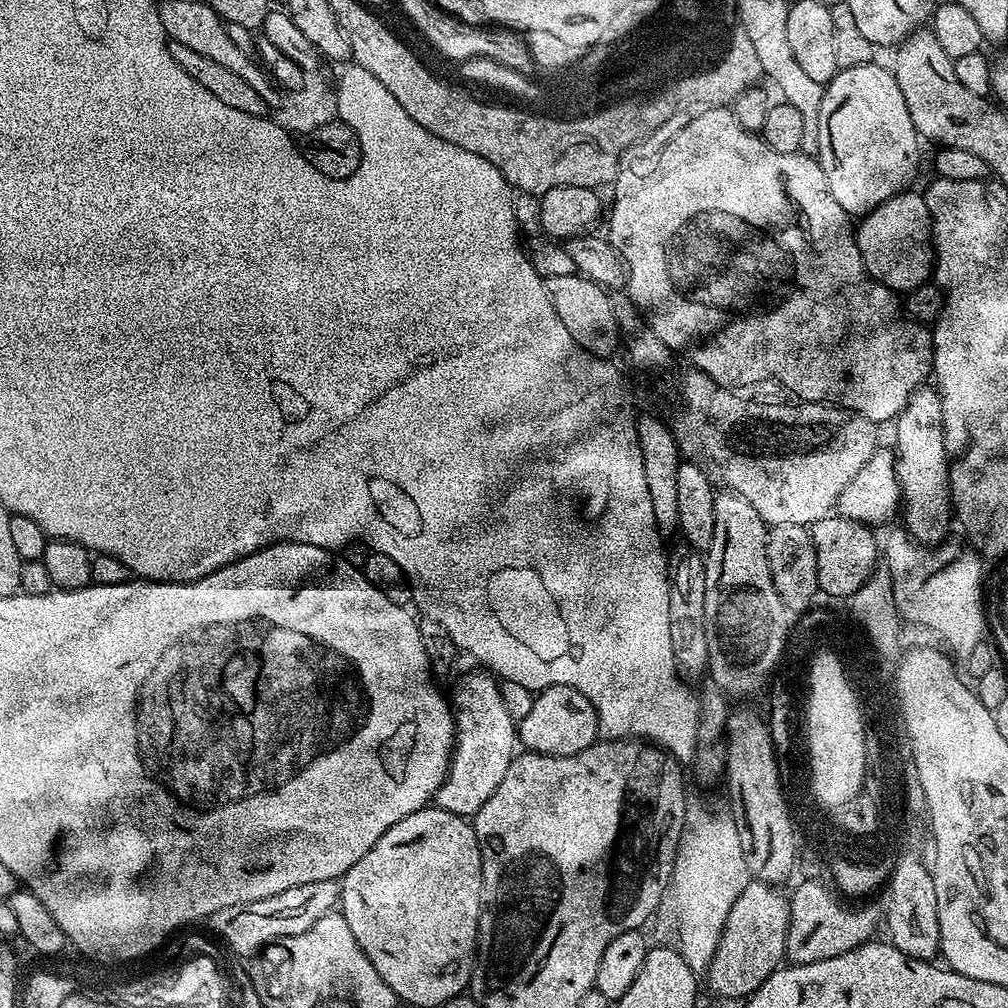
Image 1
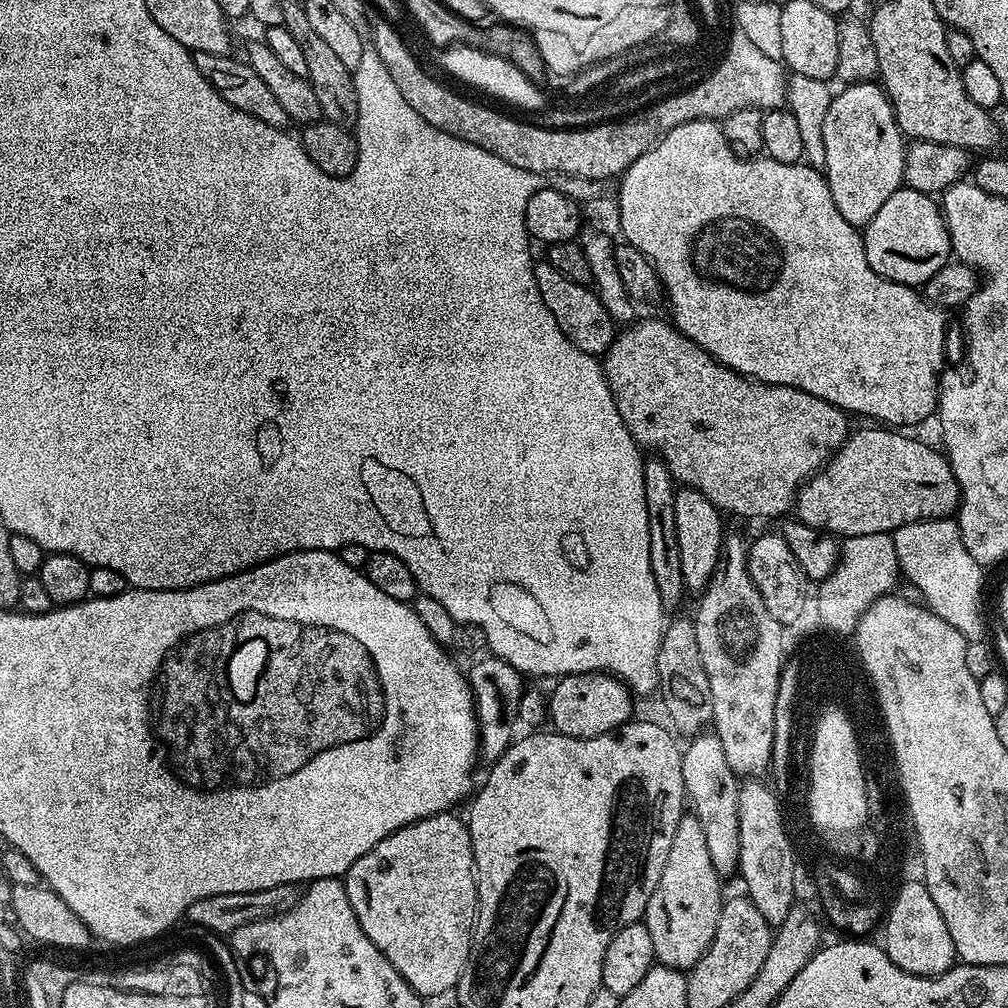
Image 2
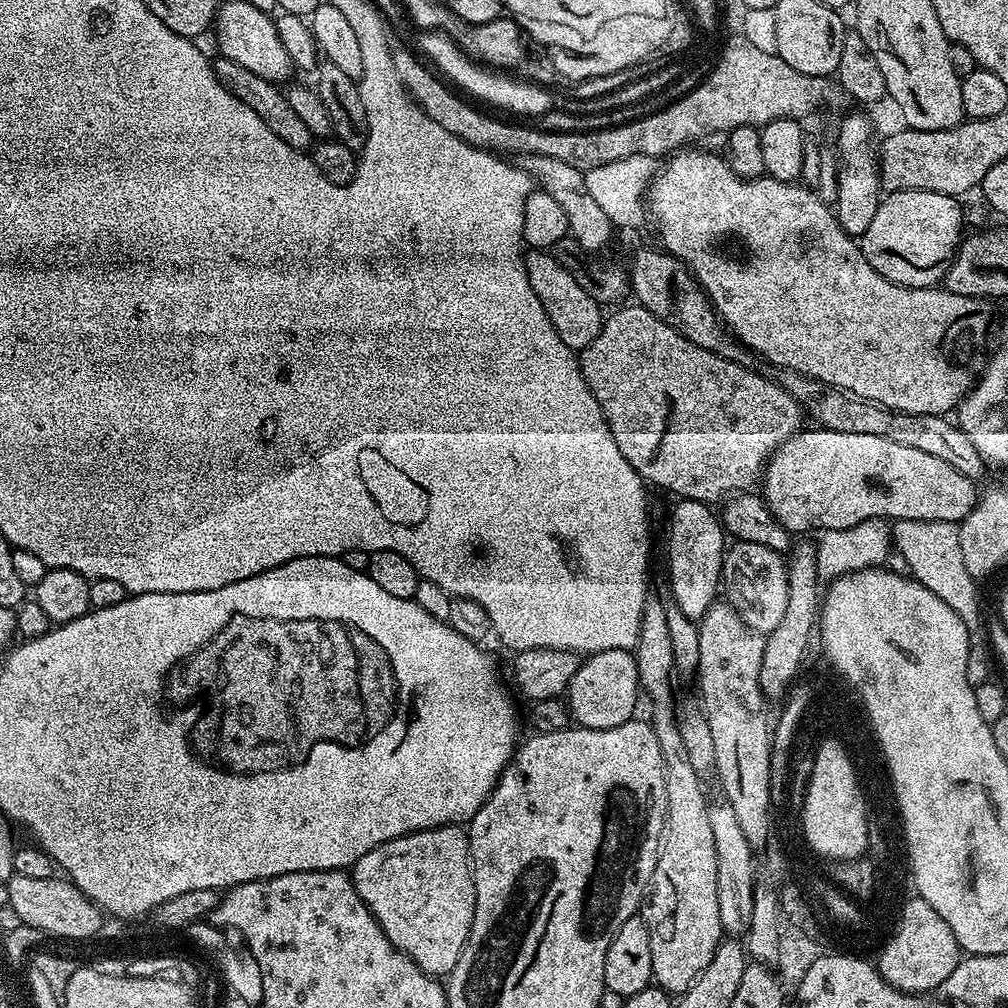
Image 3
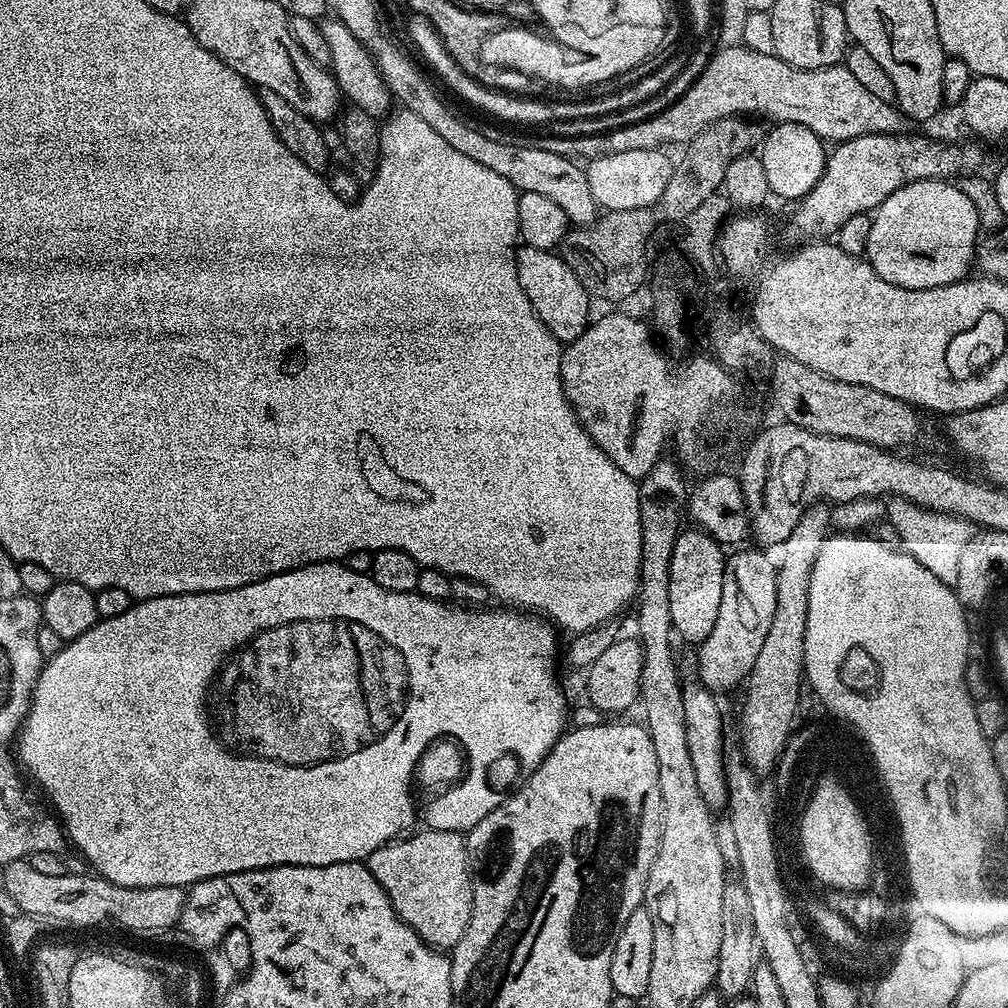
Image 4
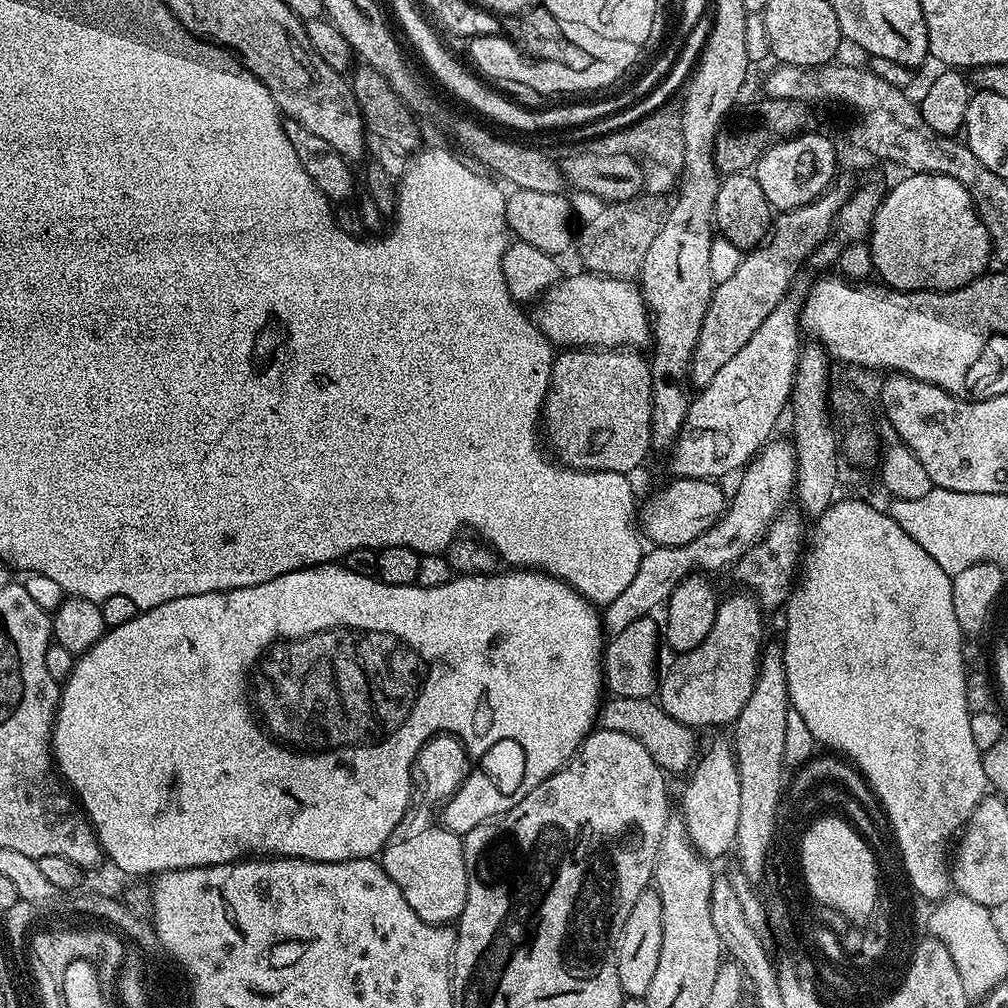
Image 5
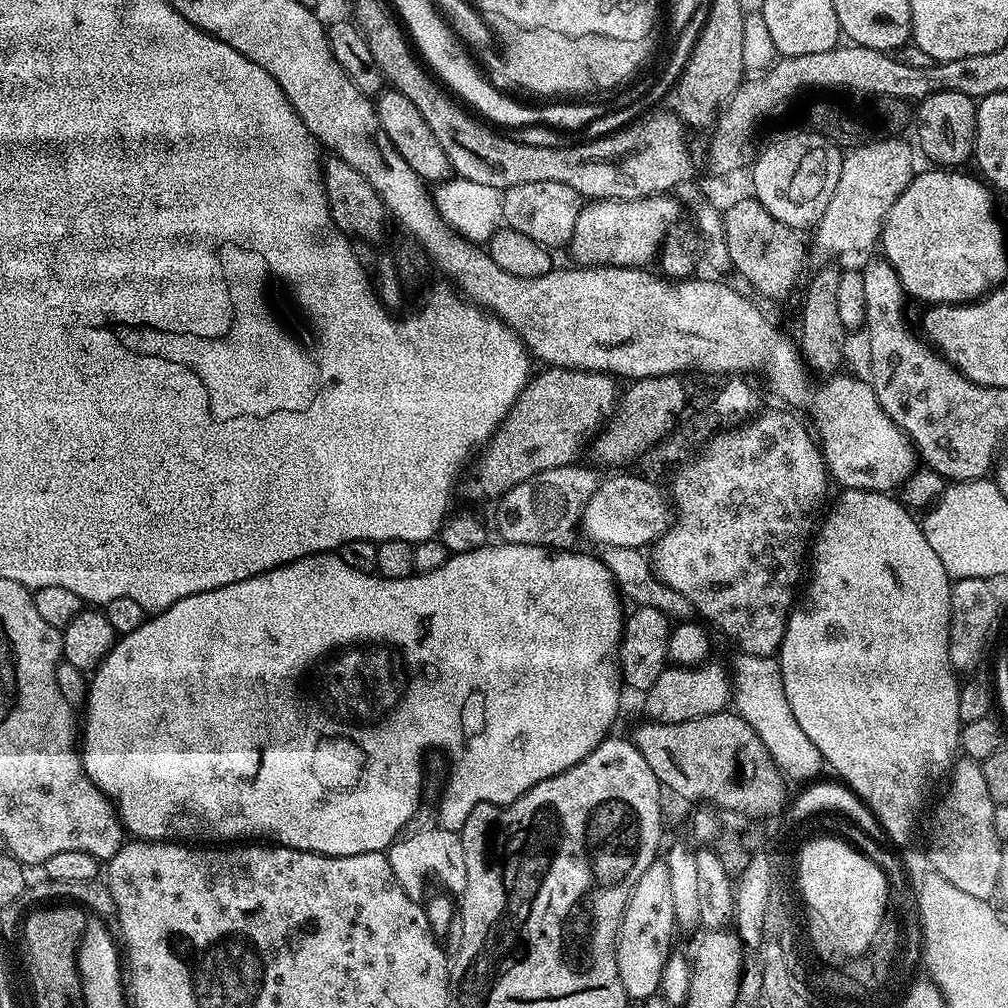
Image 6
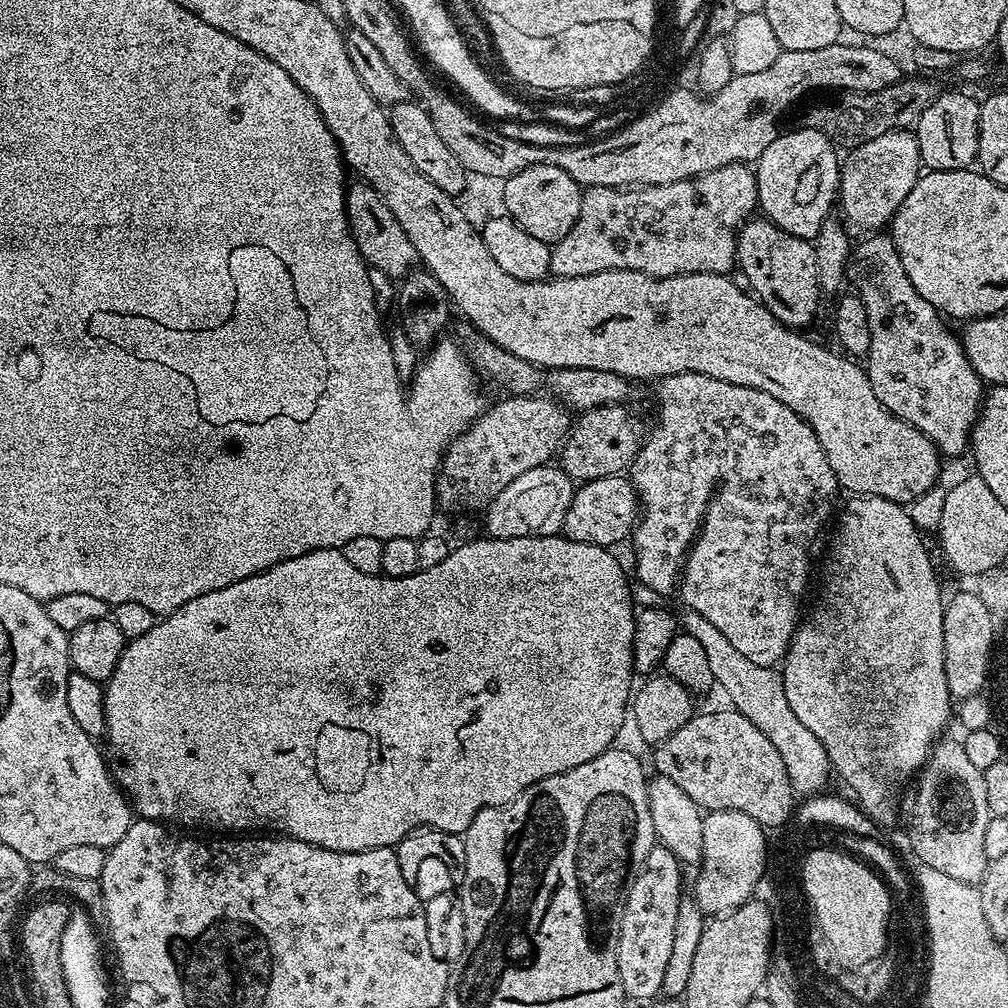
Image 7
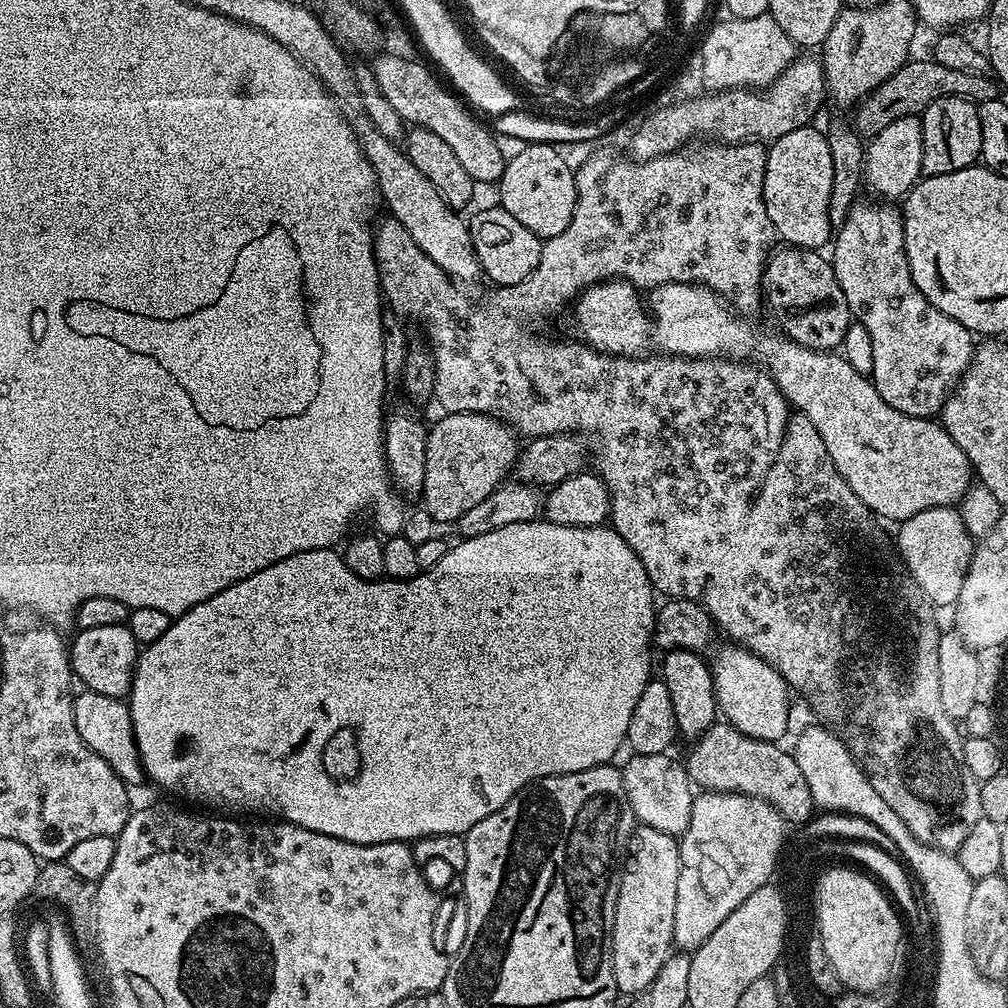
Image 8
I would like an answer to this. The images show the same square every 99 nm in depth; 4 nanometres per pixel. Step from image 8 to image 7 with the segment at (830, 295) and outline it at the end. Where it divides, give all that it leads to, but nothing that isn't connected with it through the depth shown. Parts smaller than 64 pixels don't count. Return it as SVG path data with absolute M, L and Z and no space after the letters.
M749 218L740 225L740 231L736 234L736 258L739 271L744 271L748 279L747 287L751 289L757 300L778 318L787 328L804 330L804 327L816 316L820 308L822 293L820 291L820 279L816 273L816 250L812 240L803 240L801 236L790 234L782 230L776 223L767 218Z

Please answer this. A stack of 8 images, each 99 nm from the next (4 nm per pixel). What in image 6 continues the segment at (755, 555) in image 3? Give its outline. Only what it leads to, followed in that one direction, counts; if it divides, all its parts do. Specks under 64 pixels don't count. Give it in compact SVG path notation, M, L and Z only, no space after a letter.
M705 662L695 666L668 666L665 672L657 671L650 690L643 697L644 704L648 707L647 715L660 723L682 723L725 711L733 699L733 681L730 679L729 669L727 672L722 665L712 663Z

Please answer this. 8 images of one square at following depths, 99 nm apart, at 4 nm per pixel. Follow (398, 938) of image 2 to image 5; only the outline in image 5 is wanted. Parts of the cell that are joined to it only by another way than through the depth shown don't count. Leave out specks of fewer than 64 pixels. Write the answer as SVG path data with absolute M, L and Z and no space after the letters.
M443 826L427 828L422 834L414 834L414 838L406 838L406 842L388 844L382 853L382 863L388 877L395 882L398 890L402 890L402 898L410 902L410 910L414 910L422 922L448 926L459 921L466 906L468 871L464 861L464 841L457 833L449 832Z

